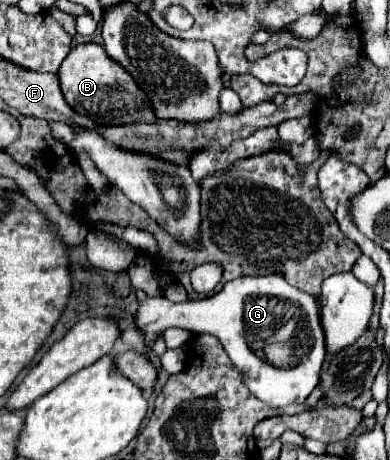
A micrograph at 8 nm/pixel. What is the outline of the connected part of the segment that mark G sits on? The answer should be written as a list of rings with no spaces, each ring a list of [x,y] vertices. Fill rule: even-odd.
[[[277,275],[227,281],[219,293],[199,301],[171,303],[165,297],[149,297],[141,303],[135,323],[149,339],[169,327],[181,327],[193,335],[215,335],[231,363],[241,369],[247,389],[269,407],[305,403],[321,381],[325,339],[317,301]]]

